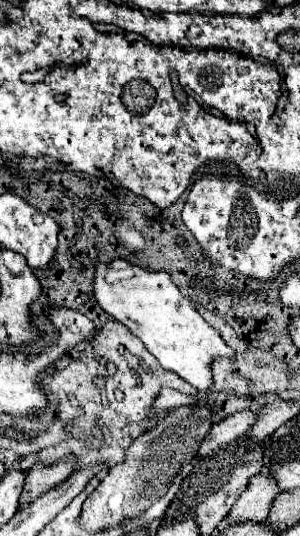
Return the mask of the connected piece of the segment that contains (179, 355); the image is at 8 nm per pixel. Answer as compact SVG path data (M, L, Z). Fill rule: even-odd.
M124 259L96 263L94 297L108 315L126 325L128 331L146 345L146 349L158 359L164 369L178 373L200 391L208 391L208 387L212 385L210 363L214 361L214 357L234 355L234 349L230 349L222 341L220 333L200 317L190 299L180 293L166 271L148 271ZM128 273L134 275L122 279Z

